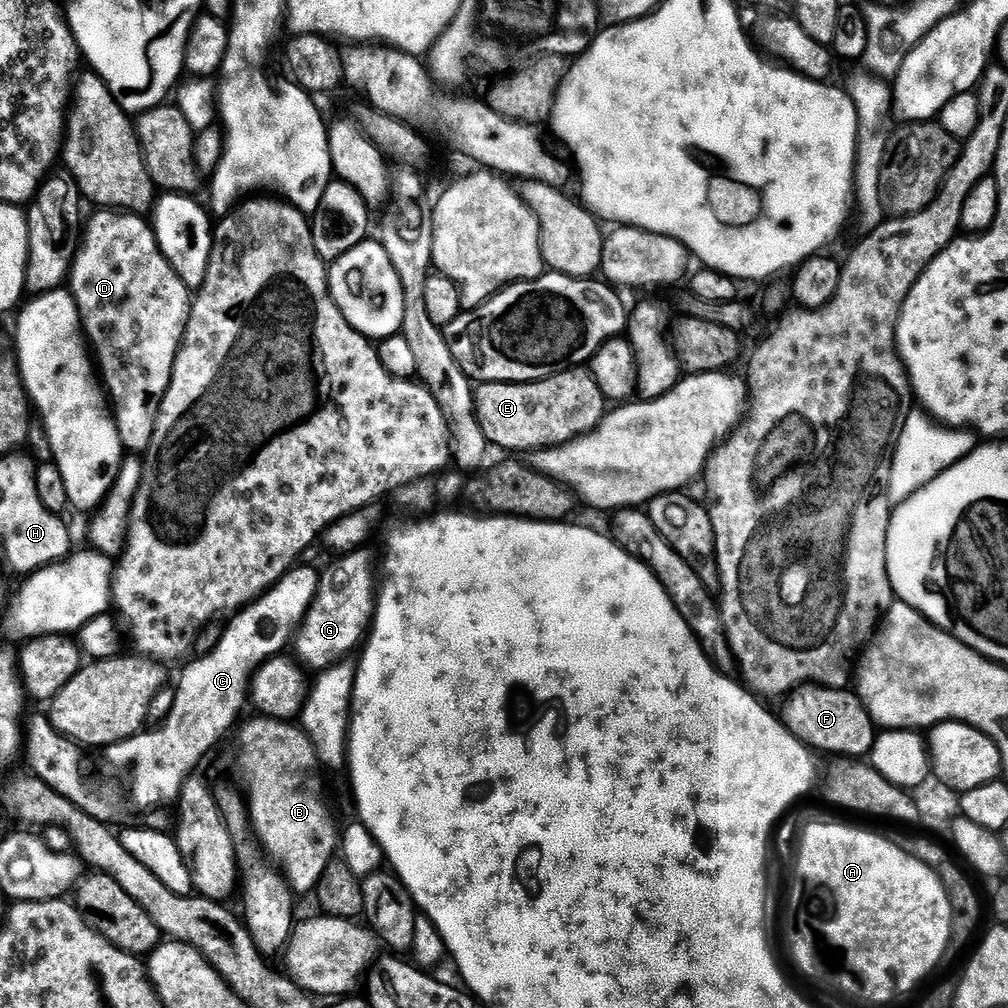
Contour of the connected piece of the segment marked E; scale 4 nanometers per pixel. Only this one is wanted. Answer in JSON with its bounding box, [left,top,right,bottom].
[474,367,606,454]

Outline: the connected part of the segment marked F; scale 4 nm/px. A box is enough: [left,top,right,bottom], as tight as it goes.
[782,686,877,758]

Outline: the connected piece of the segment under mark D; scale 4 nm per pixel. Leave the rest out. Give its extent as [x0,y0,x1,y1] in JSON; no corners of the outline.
[70,210,194,454]

